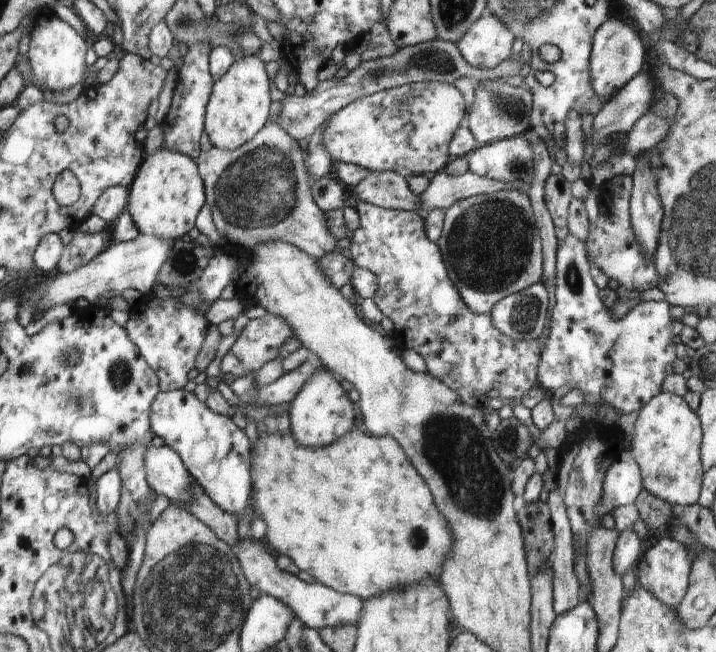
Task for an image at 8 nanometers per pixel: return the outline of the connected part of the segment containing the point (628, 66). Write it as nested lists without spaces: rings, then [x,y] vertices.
[[[609,16],[595,32],[589,56],[589,81],[595,94],[601,98],[611,98],[642,71],[646,47],[647,42],[642,33],[637,34],[632,26]]]

